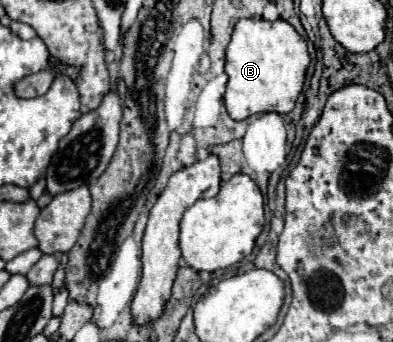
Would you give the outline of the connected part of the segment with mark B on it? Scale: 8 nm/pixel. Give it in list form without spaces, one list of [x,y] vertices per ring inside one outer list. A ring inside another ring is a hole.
[[[242,18],[234,26],[232,40],[226,48],[226,74],[228,74],[228,84],[226,84],[226,110],[234,120],[244,120],[252,114],[258,112],[278,112],[278,114],[288,114],[294,104],[298,94],[302,92],[304,86],[304,74],[310,64],[306,40],[294,30],[294,26],[282,18],[268,22],[262,18]]]

